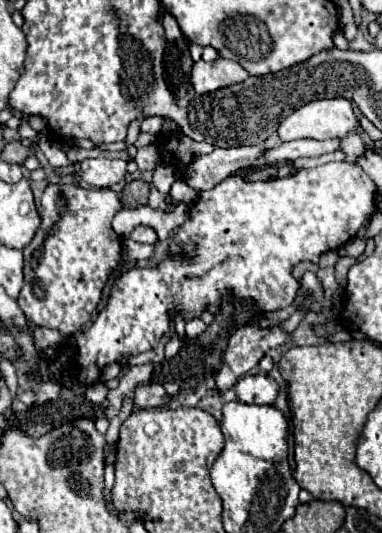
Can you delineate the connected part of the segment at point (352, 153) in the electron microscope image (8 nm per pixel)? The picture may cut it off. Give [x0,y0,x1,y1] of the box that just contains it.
[343,131,365,163]

